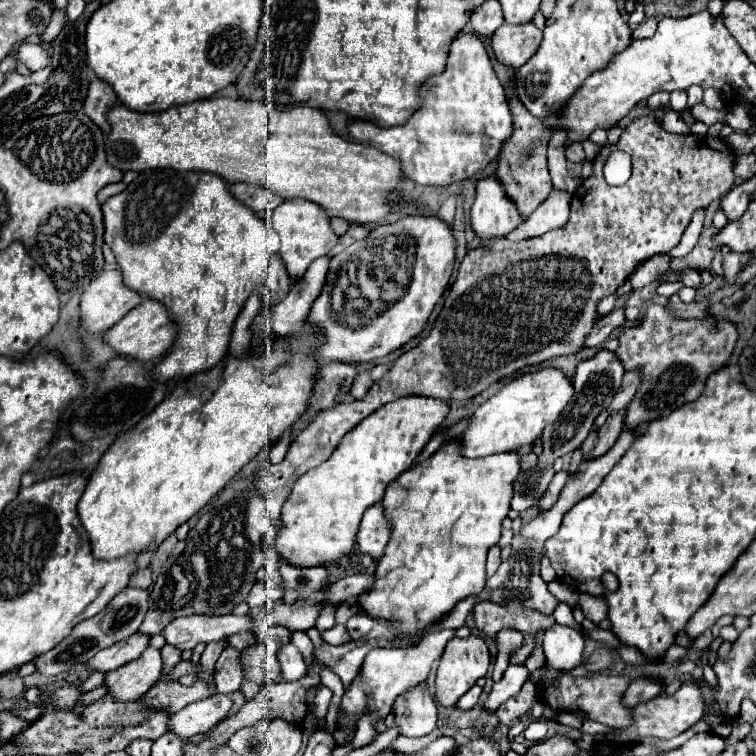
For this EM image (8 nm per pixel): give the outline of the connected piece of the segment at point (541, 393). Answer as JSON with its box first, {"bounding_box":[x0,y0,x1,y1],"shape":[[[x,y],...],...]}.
{"bounding_box":[460,368,572,458],"shape":[[[540,368],[510,380],[500,392],[482,402],[470,416],[470,424],[460,434],[462,456],[482,458],[500,452],[514,452],[540,438],[544,426],[556,422],[572,398],[572,384],[558,368]]]}

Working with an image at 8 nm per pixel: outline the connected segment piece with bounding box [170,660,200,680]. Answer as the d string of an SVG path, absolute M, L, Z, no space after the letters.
M178 662L178 666L170 672L170 678L172 680L178 680L180 676L184 676L184 674L188 674L188 672L196 672L196 674L200 674L200 664L198 666L194 666L192 662Z

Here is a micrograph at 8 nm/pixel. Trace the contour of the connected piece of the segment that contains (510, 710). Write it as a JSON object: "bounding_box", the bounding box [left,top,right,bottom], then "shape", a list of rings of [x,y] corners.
{"bounding_box":[496,680,536,726],"shape":[[[526,680],[524,686],[520,688],[520,692],[518,692],[516,696],[512,696],[510,700],[506,700],[506,702],[498,708],[496,716],[498,716],[498,720],[500,720],[502,724],[510,726],[512,722],[520,720],[520,718],[532,708],[534,702],[536,702],[536,686],[534,686],[532,680]]]}

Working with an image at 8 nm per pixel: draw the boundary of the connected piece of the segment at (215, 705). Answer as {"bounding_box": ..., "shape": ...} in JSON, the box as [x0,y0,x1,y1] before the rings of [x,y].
{"bounding_box":[168,694,232,744],"shape":[[[226,694],[198,700],[168,718],[168,732],[174,732],[182,738],[184,744],[188,744],[188,740],[192,740],[194,736],[212,730],[222,718],[228,716],[230,708],[232,700]]]}

